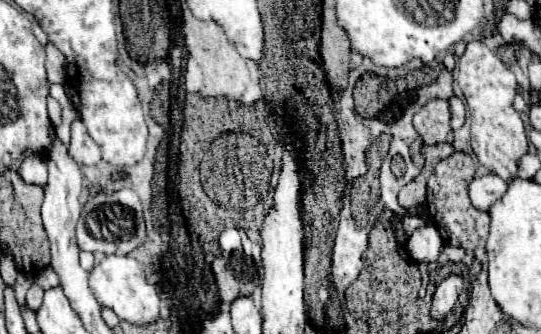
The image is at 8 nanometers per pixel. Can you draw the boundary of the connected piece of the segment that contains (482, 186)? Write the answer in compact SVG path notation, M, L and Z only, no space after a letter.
M485 175L479 179L473 179L469 185L469 197L475 209L489 211L489 207L503 197L507 191L507 183L497 175Z

